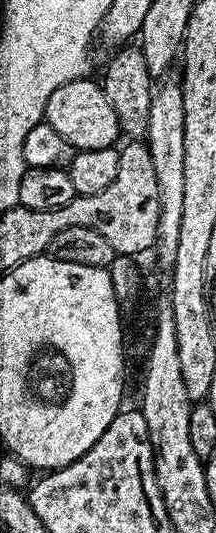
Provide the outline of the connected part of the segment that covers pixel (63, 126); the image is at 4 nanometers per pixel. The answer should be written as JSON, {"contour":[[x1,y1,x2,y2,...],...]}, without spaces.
{"contour":[[82,79,63,83,63,87,55,87,51,91,51,99,47,99,45,120,55,132,63,135,67,143,76,151,86,149,95,151,99,147,114,148,118,143,117,137,122,136,119,119,115,115,115,107,107,100,104,84,93,82,93,79]]}

